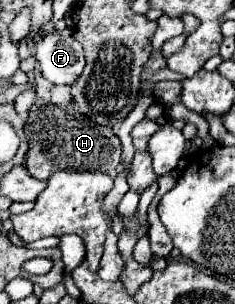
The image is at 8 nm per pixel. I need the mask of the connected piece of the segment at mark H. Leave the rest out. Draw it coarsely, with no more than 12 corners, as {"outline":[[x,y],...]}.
{"outline":[[72,103],[30,111],[26,169],[104,171],[120,139]]}

